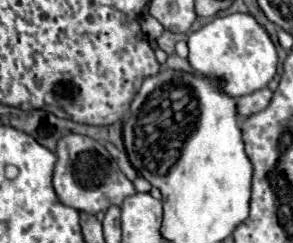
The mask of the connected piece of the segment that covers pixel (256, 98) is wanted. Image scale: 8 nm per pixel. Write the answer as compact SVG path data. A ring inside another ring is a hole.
M268 87L256 91L256 93L250 93L250 95L244 95L244 97L238 97L236 99L236 109L238 109L238 115L240 117L250 117L262 109L268 107L272 99L272 91Z

